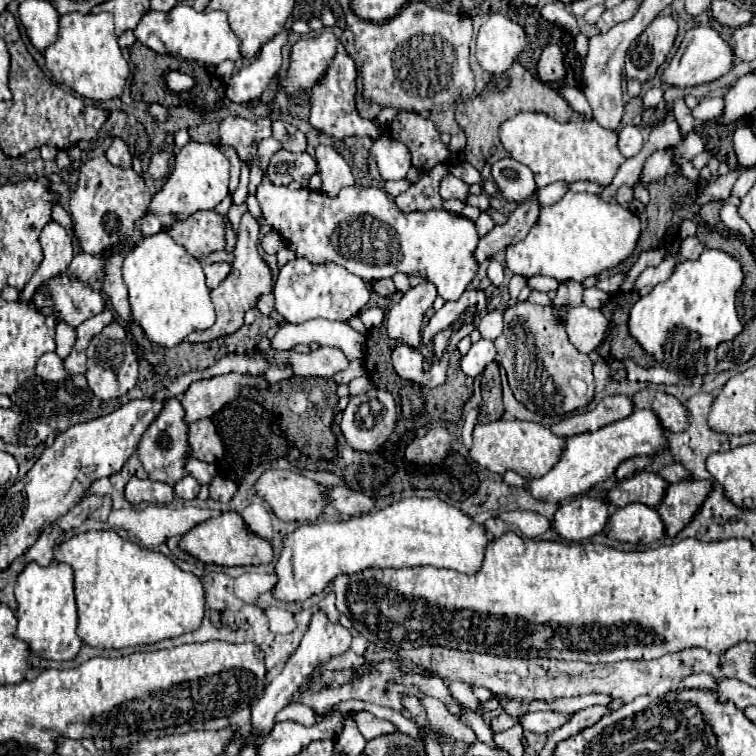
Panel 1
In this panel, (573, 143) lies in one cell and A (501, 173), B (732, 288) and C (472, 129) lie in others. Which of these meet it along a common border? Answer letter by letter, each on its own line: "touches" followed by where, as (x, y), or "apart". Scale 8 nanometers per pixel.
A: touches (527, 168)
B: apart
C: touches (529, 111)

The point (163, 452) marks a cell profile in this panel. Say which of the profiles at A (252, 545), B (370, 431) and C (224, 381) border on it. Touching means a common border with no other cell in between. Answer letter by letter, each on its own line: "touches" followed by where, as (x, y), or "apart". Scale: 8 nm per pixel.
A: apart
B: apart
C: touches (183, 412)

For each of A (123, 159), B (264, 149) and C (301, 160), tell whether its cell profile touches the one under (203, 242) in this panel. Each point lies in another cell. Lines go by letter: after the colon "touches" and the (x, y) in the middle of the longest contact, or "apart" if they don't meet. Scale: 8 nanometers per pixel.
A: apart
B: apart
C: apart

